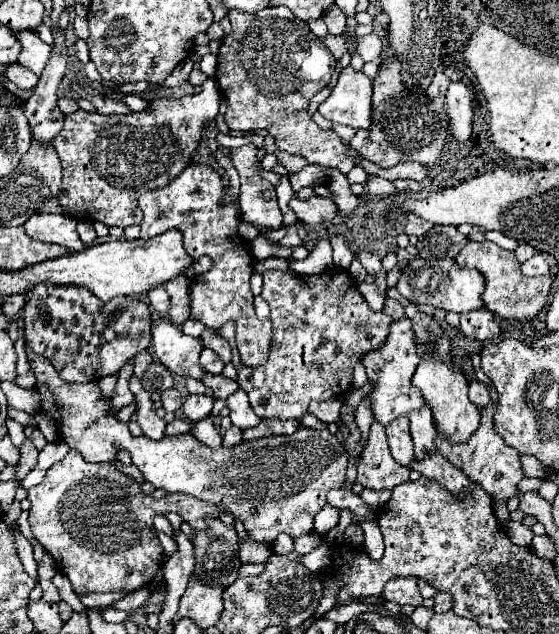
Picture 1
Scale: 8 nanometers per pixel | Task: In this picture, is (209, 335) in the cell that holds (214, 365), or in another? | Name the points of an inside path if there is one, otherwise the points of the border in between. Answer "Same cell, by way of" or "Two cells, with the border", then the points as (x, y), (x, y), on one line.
Two cells, with the border (204, 346), (216, 352), (216, 354), (218, 354), (218, 356), (222, 358), (225, 364)

